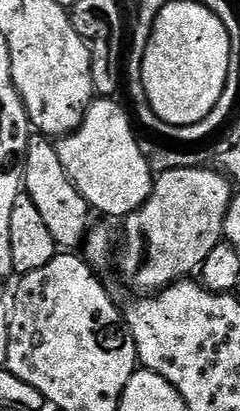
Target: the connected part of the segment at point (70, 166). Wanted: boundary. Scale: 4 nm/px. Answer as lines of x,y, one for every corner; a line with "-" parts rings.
98,99
91,104
80,128
61,138
56,148
64,171
84,195
91,210
107,213
110,217
137,214
142,204
150,198
155,178
150,177
150,165
134,138
130,126
131,114
121,109
114,99

